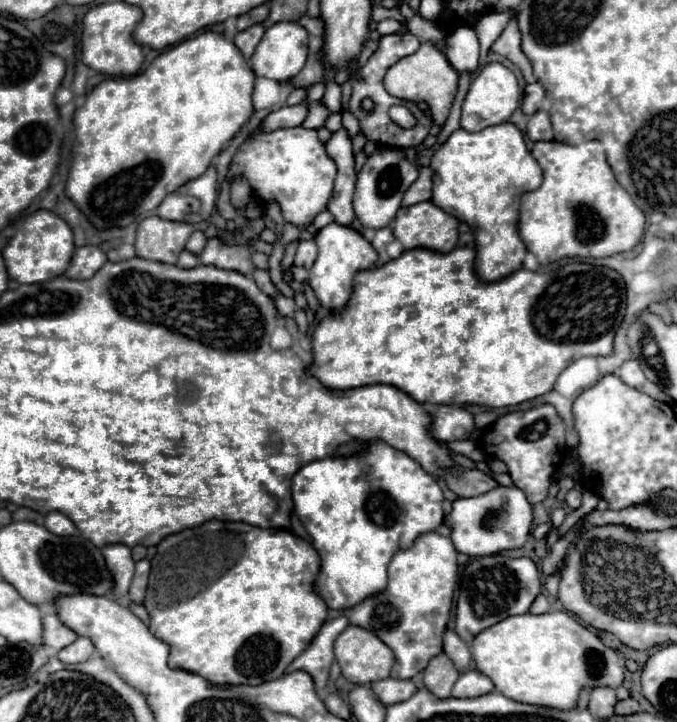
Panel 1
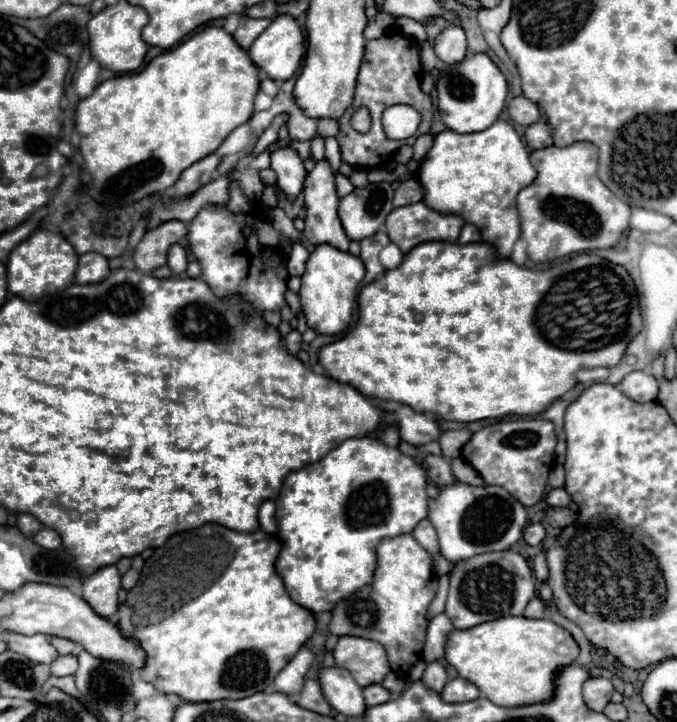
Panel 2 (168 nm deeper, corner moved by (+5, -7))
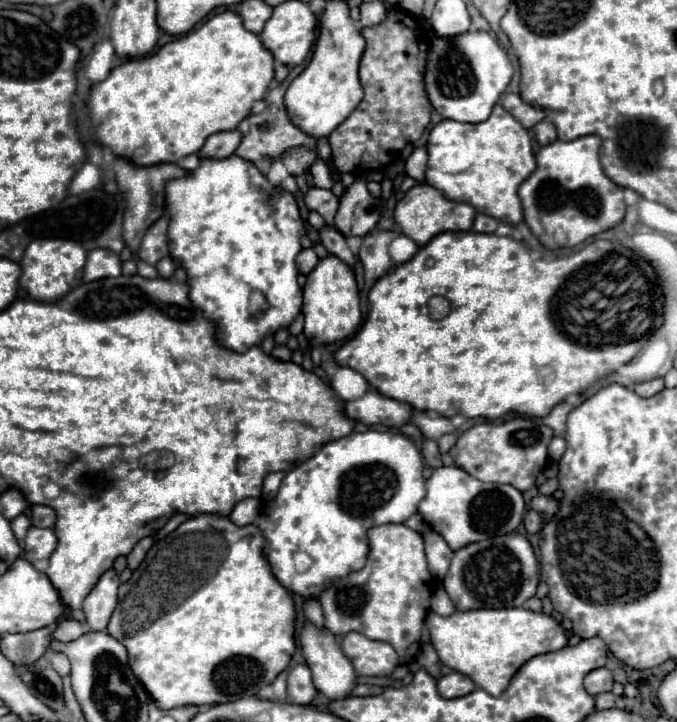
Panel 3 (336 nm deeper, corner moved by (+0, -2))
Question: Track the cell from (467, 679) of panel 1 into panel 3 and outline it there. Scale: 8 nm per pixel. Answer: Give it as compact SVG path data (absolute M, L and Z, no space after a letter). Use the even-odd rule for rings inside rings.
M449 673L449 675L443 675L439 681L437 681L437 691L441 697L445 699L453 699L453 697L463 697L467 693L471 693L475 689L475 683L461 675L461 673Z

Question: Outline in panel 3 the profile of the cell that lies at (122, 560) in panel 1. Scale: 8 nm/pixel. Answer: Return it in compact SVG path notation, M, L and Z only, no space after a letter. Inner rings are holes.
M109 569L107 573L101 575L93 591L85 597L83 601L83 619L91 631L103 631L109 623L109 617L117 605L117 589L121 581L119 575Z

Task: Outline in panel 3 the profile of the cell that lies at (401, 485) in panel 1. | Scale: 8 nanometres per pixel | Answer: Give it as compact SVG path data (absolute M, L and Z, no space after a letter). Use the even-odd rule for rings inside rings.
M367 429L363 433L351 433L347 437L329 441L311 455L307 461L293 467L275 495L275 499L265 503L257 527L261 529L267 541L267 559L273 575L279 583L293 593L303 597L319 597L321 589L337 577L345 577L353 569L365 565L369 553L369 541L365 537L367 529L373 525L385 523L403 523L417 513L419 501L425 497L425 479L423 479L423 459L415 443L393 431L375 431Z

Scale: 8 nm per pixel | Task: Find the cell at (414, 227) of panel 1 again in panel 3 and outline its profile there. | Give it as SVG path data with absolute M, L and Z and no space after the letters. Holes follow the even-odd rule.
M419 183L411 187L405 197L395 207L395 221L399 223L403 235L411 237L417 245L427 245L435 235L443 231L469 231L473 227L477 211L469 203L457 203L443 197L441 191L427 183Z

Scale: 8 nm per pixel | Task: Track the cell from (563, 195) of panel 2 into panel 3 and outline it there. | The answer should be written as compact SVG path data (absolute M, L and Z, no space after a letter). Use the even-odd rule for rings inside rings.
M585 135L573 141L553 141L545 147L539 149L537 153L537 169L521 183L519 187L519 199L523 205L523 217L529 229L539 237L539 241L549 247L549 249L559 249L559 247L575 247L597 233L615 227L623 215L625 215L625 201L623 201L623 189L609 181L605 177L603 167L599 163L599 147L601 139L597 135Z

